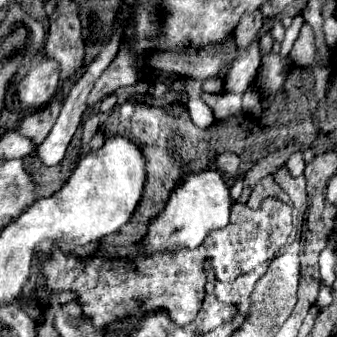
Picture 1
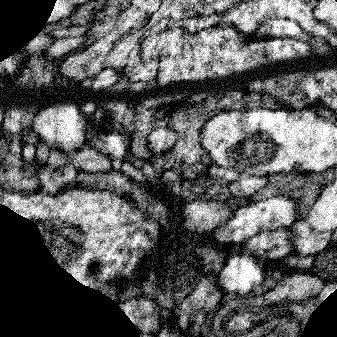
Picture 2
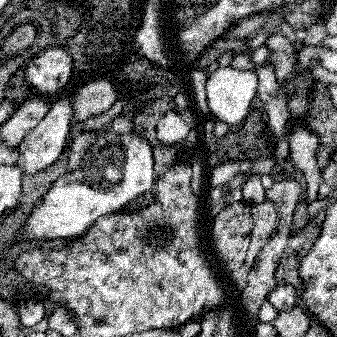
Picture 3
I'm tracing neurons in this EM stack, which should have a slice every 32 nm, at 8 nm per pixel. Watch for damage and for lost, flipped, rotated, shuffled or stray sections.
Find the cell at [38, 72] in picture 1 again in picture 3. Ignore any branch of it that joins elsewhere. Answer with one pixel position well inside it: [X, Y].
[49, 73]

